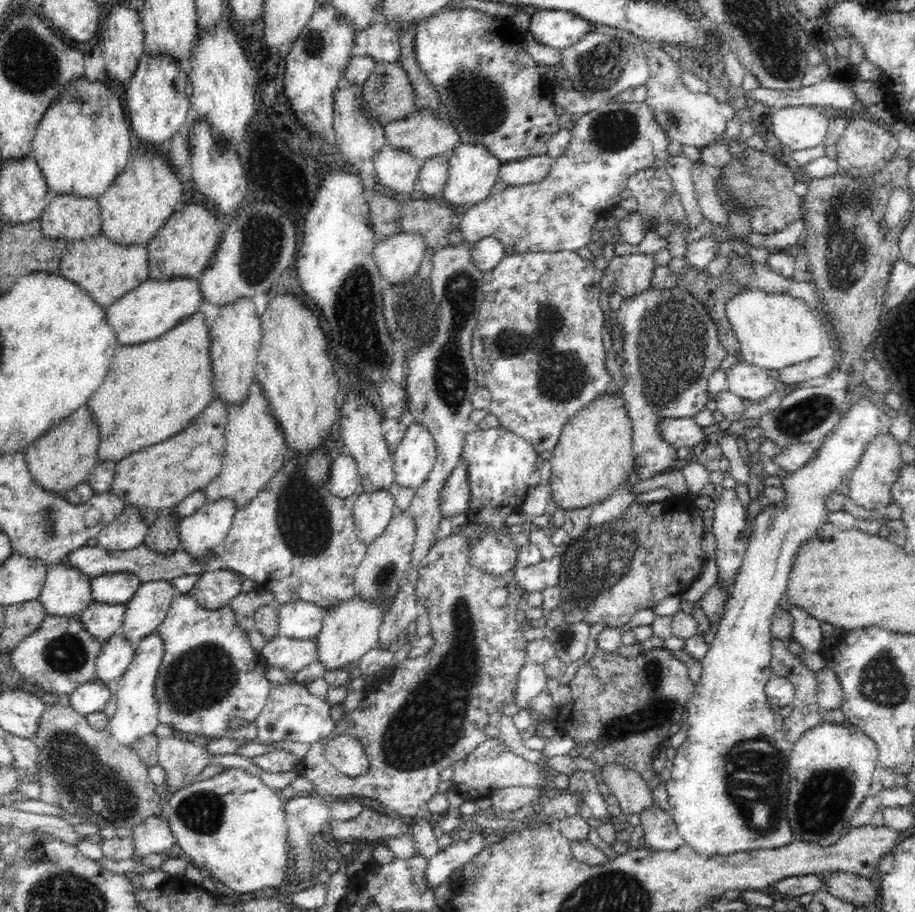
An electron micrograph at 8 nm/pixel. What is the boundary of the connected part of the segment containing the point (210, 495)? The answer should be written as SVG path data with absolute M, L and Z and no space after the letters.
M254 380L250 386L246 400L242 404L230 404L227 410L227 426L225 429L225 457L223 467L208 486L203 488L205 500L214 502L218 498L229 498L235 506L246 506L252 498L258 496L262 488L273 479L279 468L288 459L289 448L285 441L284 431L274 418L274 413L262 387Z

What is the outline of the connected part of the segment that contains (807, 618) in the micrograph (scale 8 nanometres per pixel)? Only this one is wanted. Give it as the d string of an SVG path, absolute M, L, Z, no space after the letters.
M790 604L789 607L789 614L794 619L791 638L802 645L804 654L818 653L821 650L822 641L825 640L821 623L799 606L791 606Z

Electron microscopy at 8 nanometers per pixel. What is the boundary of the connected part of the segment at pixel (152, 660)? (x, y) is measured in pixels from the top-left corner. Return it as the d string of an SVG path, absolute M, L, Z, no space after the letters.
M157 633L146 636L135 651L129 670L116 680L112 686L116 695L117 710L109 720L110 734L115 742L122 746L132 747L138 738L144 738L155 732L158 720L158 700L154 693L158 670L164 656L164 643Z

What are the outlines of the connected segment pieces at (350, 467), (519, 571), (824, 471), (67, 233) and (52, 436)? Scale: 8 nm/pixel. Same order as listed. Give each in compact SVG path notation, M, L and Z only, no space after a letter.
M340 454L331 462L328 490L338 498L346 500L362 491L357 464L350 454Z
M564 551L556 554L550 560L542 560L532 566L522 566L518 564L514 569L516 582L524 588L526 594L544 590L559 583L560 565L562 564Z
M860 397L860 399L854 404L847 404L847 409L844 412L838 428L834 428L827 437L821 441L820 448L817 452L817 457L810 459L807 465L804 465L800 470L793 473L788 473L781 482L782 490L784 490L784 499L776 504L768 504L763 508L763 511L753 519L753 526L748 533L748 546L739 568L733 588L731 589L729 599L726 602L725 614L720 619L718 630L715 633L713 641L709 644L709 650L706 657L701 661L703 670L701 671L701 678L698 684L695 686L695 692L689 699L687 706L688 711L688 724L689 729L687 732L686 740L682 743L681 748L678 748L676 758L674 758L674 769L671 772L671 779L665 783L666 790L668 792L668 800L670 804L670 813L672 818L675 820L677 831L679 835L685 840L690 847L692 847L698 854L706 857L713 856L728 856L734 853L746 853L758 849L777 849L781 846L786 846L790 842L794 841L794 835L792 827L788 822L787 815L787 802L789 793L789 757L793 750L793 745L786 739L785 730L783 729L785 718L779 713L774 714L770 709L770 703L768 701L766 691L766 684L768 680L773 676L773 669L771 666L771 643L773 642L771 634L772 618L778 604L780 604L780 598L784 596L787 584L789 581L789 574L792 570L793 564L795 563L794 556L798 552L801 545L806 540L814 537L814 534L828 523L828 516L831 511L831 507L837 504L837 492L836 488L840 486L840 482L850 477L852 470L855 466L858 466L866 446L879 436L880 434L886 434L890 432L891 419L884 410L880 409L872 399Z
M58 194L40 217L44 238L66 241L101 234L99 200L74 194Z
M87 404L78 407L69 418L62 420L52 430L47 430L40 438L36 438L25 450L28 470L36 484L44 490L65 494L67 490L78 486L87 480L91 470L94 470L100 442L98 423Z

